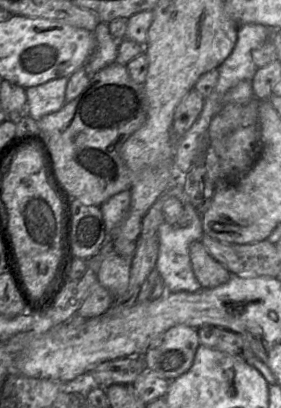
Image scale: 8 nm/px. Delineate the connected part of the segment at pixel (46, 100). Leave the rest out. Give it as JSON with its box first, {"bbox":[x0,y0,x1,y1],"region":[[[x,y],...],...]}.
{"bbox":[25,77,69,121],"region":[[[69,77],[50,80],[42,85],[25,88],[27,115],[35,121],[59,111],[65,105],[65,94]]]}

